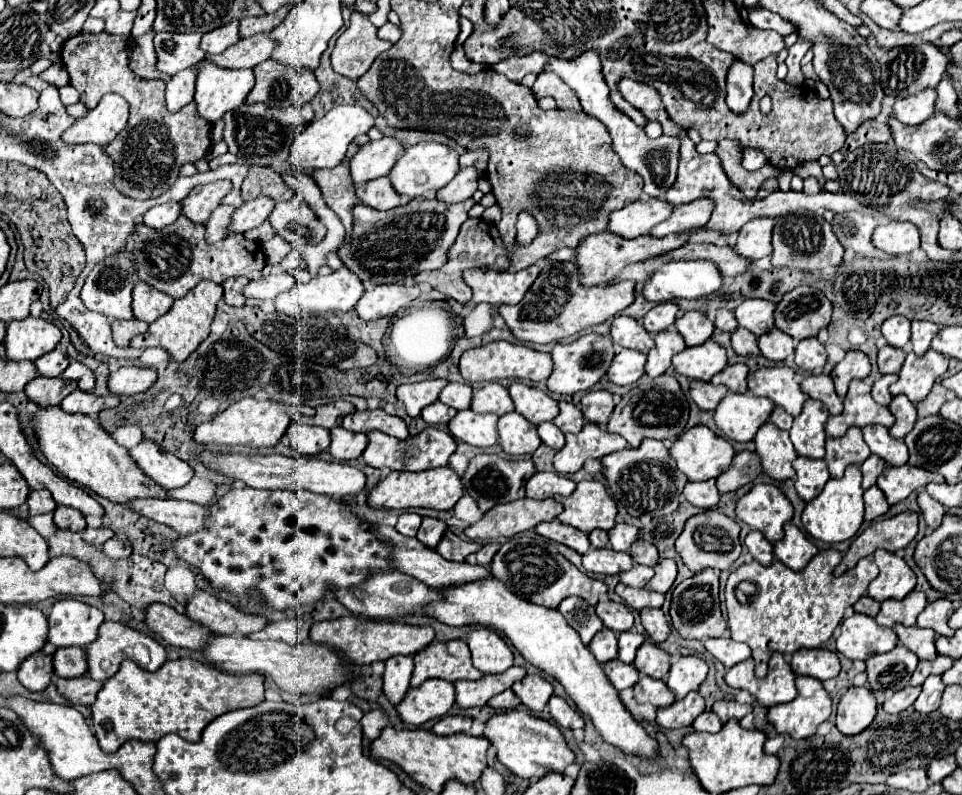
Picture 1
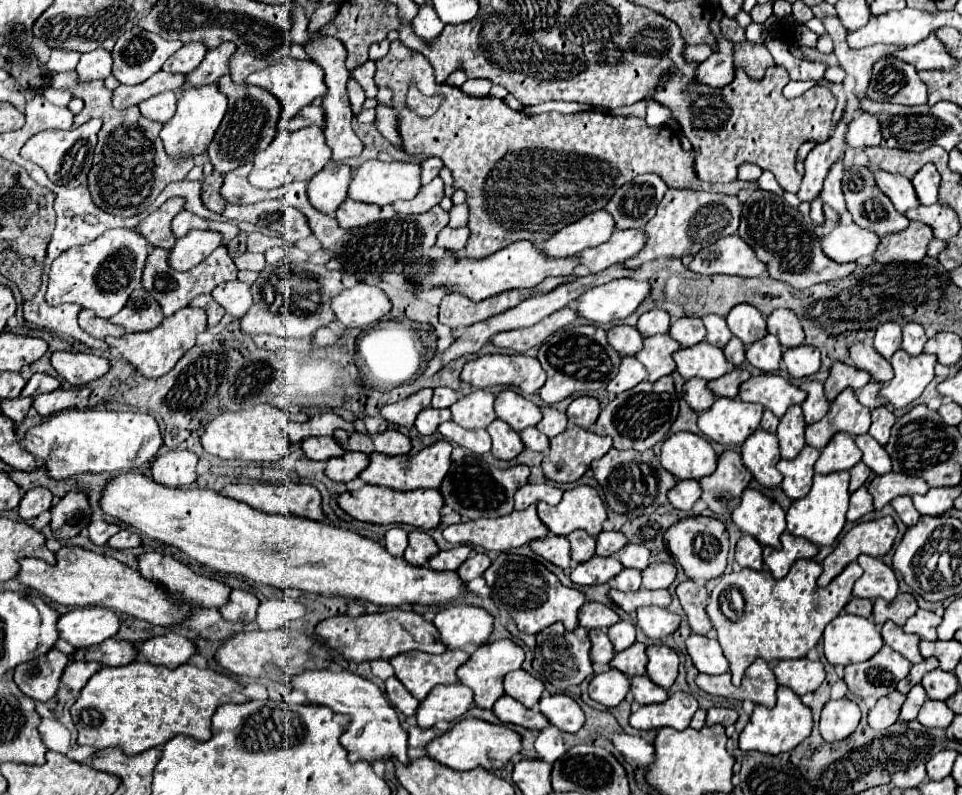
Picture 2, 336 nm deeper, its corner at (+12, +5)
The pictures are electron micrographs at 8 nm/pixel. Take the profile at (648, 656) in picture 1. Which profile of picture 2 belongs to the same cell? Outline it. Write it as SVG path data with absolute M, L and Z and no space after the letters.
M634 642L630 648L616 652L616 656L612 658L610 666L620 670L622 674L626 674L628 678L636 676L636 674L646 674L646 646L640 642Z

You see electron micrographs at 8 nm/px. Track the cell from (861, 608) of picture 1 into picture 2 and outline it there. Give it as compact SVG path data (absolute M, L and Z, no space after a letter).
M852 598L846 608L844 608L848 614L854 614L854 616L862 616L862 618L870 618L872 616L872 602L870 600L862 600L862 598Z

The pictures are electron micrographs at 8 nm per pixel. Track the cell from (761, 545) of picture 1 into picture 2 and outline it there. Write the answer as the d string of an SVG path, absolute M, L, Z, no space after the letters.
M744 534L738 544L736 544L736 554L734 554L736 562L742 568L752 568L752 570L760 570L762 564L762 546L748 534Z

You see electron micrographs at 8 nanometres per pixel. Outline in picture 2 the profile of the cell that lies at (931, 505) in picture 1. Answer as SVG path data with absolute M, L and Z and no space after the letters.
M898 496L898 498L894 498L890 504L892 504L892 508L896 510L896 514L900 516L900 520L902 520L906 526L912 526L912 524L918 522L920 514L918 514L918 510L914 508L910 496Z

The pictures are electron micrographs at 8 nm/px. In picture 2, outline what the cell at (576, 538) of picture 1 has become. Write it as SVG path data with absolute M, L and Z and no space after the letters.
M548 536L542 540L536 540L530 544L532 552L542 556L544 560L556 564L562 570L568 570L572 566L572 558L570 558L570 542L566 538L560 536Z

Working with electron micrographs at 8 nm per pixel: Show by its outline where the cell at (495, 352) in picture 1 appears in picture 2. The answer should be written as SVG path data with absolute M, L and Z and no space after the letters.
M488 354L468 362L460 378L474 388L518 386L528 394L536 394L546 382L546 372L542 370L538 358L522 354Z

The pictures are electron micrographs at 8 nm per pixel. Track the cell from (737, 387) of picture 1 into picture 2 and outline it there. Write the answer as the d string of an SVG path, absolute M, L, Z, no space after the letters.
M732 370L728 374L724 374L718 380L708 382L708 388L716 394L716 396L726 396L726 398L736 398L738 396L738 388L740 384L751 377L751 374L746 370Z

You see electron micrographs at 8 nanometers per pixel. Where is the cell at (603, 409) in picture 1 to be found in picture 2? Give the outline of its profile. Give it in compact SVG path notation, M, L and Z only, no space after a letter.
M592 396L576 398L566 410L568 422L576 424L576 426L580 426L584 430L588 430L596 422L598 414L600 414L600 402L596 398L592 398Z

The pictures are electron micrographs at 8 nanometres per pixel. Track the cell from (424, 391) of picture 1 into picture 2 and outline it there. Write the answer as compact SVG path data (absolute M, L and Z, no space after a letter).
M424 388L396 404L388 404L380 410L380 414L392 422L392 424L398 424L398 426L404 426L404 428L412 428L414 426L414 420L418 416L418 412L422 412L424 408L430 406L430 398L432 398L432 390L430 388Z

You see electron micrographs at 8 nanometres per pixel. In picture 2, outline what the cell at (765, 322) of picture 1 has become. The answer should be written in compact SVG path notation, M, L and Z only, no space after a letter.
M748 304L734 306L730 310L730 314L726 316L726 322L728 322L730 332L736 338L740 338L744 342L744 346L754 344L756 340L760 340L768 334L764 316L754 306L748 306Z

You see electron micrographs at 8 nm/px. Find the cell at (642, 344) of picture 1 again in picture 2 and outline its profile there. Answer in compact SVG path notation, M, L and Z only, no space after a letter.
M614 326L608 330L608 342L620 356L636 356L642 350L642 336L632 326Z

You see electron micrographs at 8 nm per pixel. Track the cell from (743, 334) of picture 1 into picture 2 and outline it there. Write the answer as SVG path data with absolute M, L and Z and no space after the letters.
M732 338L726 346L724 346L724 354L726 354L726 360L732 362L734 366L740 366L744 362L744 344L738 340L738 338Z

